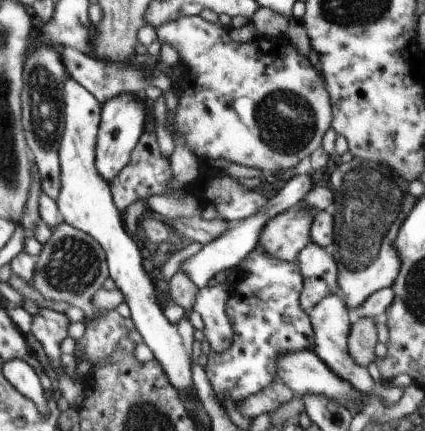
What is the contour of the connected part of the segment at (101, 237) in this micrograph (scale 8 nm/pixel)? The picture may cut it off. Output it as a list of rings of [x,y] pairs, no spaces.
[[[65,80],[65,131],[60,147],[60,164],[62,167],[62,192],[57,201],[60,220],[65,220],[71,227],[83,230],[103,248],[108,276],[116,288],[123,294],[124,302],[130,311],[134,329],[142,337],[144,344],[152,351],[155,361],[163,368],[171,384],[181,395],[189,415],[196,411],[198,398],[192,394],[195,389],[191,383],[191,343],[193,343],[193,326],[187,313],[176,323],[169,322],[163,316],[157,301],[157,288],[151,277],[145,273],[141,262],[145,262],[139,247],[125,233],[117,207],[113,207],[107,182],[96,170],[95,133],[99,121],[99,101],[92,92],[88,92],[75,80]]]

